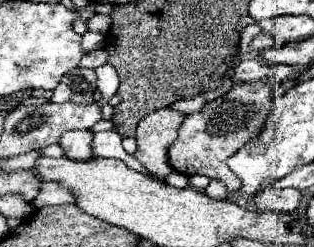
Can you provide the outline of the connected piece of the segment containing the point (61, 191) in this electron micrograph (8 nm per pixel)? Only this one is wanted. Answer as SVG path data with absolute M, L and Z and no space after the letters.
M45 181L39 189L39 201L35 201L35 207L45 207L45 205L67 205L75 203L75 193L59 183Z

